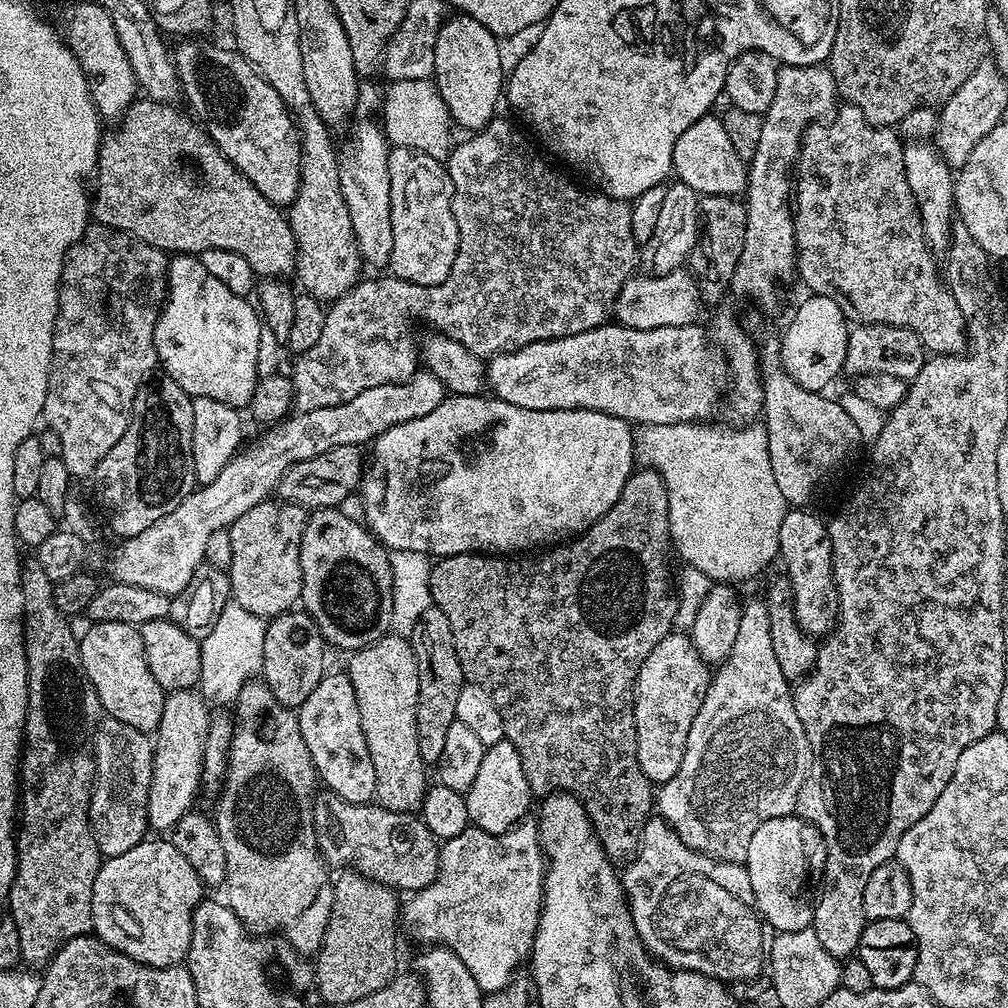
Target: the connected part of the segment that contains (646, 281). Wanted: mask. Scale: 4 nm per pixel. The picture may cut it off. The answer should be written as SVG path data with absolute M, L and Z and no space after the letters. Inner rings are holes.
M687 267L670 270L668 274L633 274L618 290L612 304L615 323L624 324L634 330L654 330L658 326L686 326L701 318L702 301L696 278Z

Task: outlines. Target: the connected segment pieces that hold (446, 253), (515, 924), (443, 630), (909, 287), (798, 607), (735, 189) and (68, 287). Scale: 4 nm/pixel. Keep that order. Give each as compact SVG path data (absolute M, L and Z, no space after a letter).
M393 147L388 154L390 172L390 223L394 225L394 248L390 250L391 275L418 286L434 286L446 282L458 254L458 222L452 209L454 186L447 167L441 161L418 149Z
M525 818L520 823L514 825L508 832L503 832L495 836L494 834L486 834L480 828L469 826L463 829L457 836L450 836L440 844L440 869L434 878L434 882L430 882L430 886L426 886L422 890L411 893L403 901L398 924L401 929L404 928L416 940L421 940L424 946L443 946L452 949L454 954L458 954L458 958L462 958L462 962L466 962L466 970L470 970L470 974L474 974L474 982L478 982L478 986L484 993L497 992L502 990L517 975L520 963L529 959L532 943L536 937L538 930L538 918L540 917L540 907L544 901L544 873L546 871L546 857L544 847L540 845L540 830L537 821L532 818Z
M435 606L423 611L410 637L412 649L418 662L418 754L422 754L425 765L439 765L442 750L446 743L446 734L456 720L458 694L465 686L462 666L454 650L454 634L450 630L450 621L446 614Z
M847 102L841 103L838 111L827 122L811 124L804 131L804 138L800 142L800 155L796 157L794 165L794 219L796 221L796 272L798 280L800 276L801 282L808 287L809 293L834 298L834 302L838 302L838 306L844 311L844 315L848 317L849 321L855 322L857 325L889 324L892 327L907 328L913 331L929 353L959 356L965 351L964 315L960 312L958 302L952 297L952 289L942 279L941 273L938 271L937 257L928 247L928 241L924 238L922 218L918 214L914 194L910 194L910 182L906 182L904 144L891 127L872 124L864 117L862 110L858 110L858 106Z
M789 510L784 513L778 534L779 559L784 559L783 570L792 584L793 608L798 626L806 635L823 638L836 626L838 614L838 590L832 569L832 547L828 537L827 523L819 520L809 510Z
M716 114L703 116L678 138L674 144L672 168L679 183L690 186L700 196L722 194L737 197L747 189L746 162L735 153L734 146L727 137L723 119Z
M89 223L88 229L84 231L84 239L69 250L64 257L64 269L60 279L60 297L58 298L58 318L54 326L54 346L52 347L52 365L48 375L48 393L44 403L43 423L58 434L62 442L61 460L66 462L66 470L73 478L80 476L91 477L95 473L98 462L114 450L118 438L126 434L126 426L132 417L132 403L145 380L149 379L157 371L158 361L156 359L156 347L154 346L154 330L160 317L160 309L164 307L164 301L168 295L168 262L169 257L162 250L150 246L146 242L136 240L125 232L119 232L113 228L107 228L104 224Z

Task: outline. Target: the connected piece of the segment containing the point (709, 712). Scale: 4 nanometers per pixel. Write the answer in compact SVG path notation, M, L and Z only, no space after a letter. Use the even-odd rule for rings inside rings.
M745 603L740 610L733 649L715 669L702 710L698 710L698 718L694 718L694 726L690 726L682 766L678 766L678 774L674 774L670 782L659 785L654 800L659 819L669 824L686 846L715 860L744 864L754 830L771 819L795 813L798 790L802 790L802 782L808 776L813 753L804 723L794 710L792 694L790 682L774 658L766 604Z

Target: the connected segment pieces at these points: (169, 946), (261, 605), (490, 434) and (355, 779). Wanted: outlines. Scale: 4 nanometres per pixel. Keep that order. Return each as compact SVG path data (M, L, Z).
M145 838L126 854L109 856L94 878L92 932L106 946L155 968L174 968L188 959L192 915L205 895L194 866L174 850L171 839Z
M269 498L246 510L228 529L234 554L226 571L232 583L232 600L242 610L271 618L297 607L302 590L300 543L308 517L302 506Z
M449 395L441 404L434 406L430 414L390 426L382 435L371 441L370 449L376 457L371 457L364 473L364 479L358 489L358 495L364 504L363 523L381 545L393 551L423 552L432 558L453 556L463 552L481 554L520 554L525 550L536 550L541 546L555 546L577 534L587 532L588 528L622 494L622 486L632 477L634 471L634 428L629 421L589 408L571 408L570 410L526 410L510 402L502 402L487 395L453 396Z
M329 671L314 686L310 698L298 709L298 726L302 730L302 742L310 750L312 765L321 785L328 787L331 795L351 804L369 803L376 795L374 762L370 762L370 750L366 750L366 734L362 734L362 718L358 714L358 698L354 698L354 686L347 671Z

